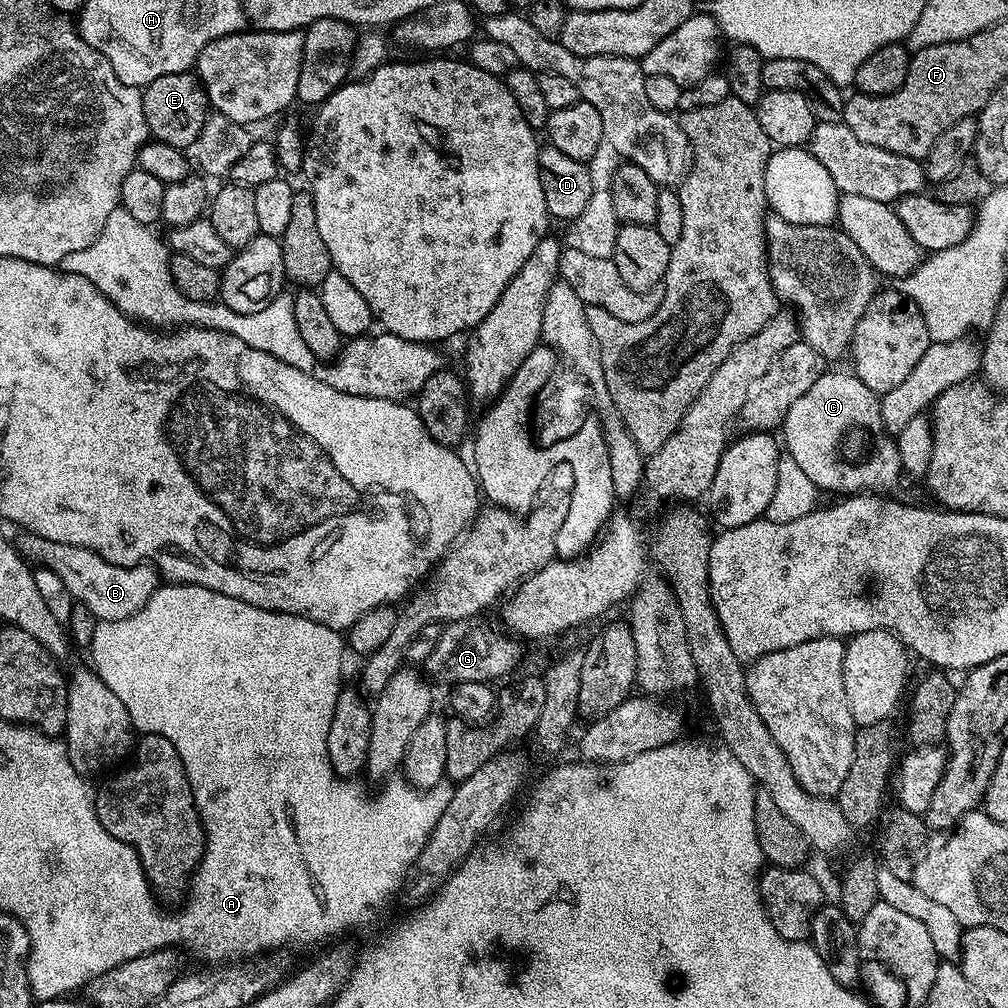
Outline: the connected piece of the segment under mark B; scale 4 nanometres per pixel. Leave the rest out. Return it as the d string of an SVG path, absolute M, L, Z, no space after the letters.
M25 531L23 535L20 544L18 540L20 555L29 565L39 566L58 574L62 586L70 590L73 601L86 606L86 610L90 610L90 614L94 614L97 621L130 618L130 614L142 610L142 606L146 606L146 602L156 592L158 573L147 562L134 568L127 568L106 562L106 558L82 546L66 546L66 542L50 542L50 538L42 538L30 531Z

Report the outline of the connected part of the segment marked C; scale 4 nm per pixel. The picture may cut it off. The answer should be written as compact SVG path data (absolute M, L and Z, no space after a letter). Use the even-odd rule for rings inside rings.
M825 370L818 382L814 382L814 386L810 386L810 390L806 390L806 394L802 394L802 398L794 402L794 406L790 406L782 425L782 448L787 456L798 462L798 467L810 478L810 482L814 482L817 490L824 491L825 488L828 492L840 492L838 494L887 492L902 476L903 468L896 441L884 434L880 399L877 393L870 390L870 386L866 386L851 371ZM862 426L881 437L875 442L865 462L847 468L840 461L840 439L847 432Z

